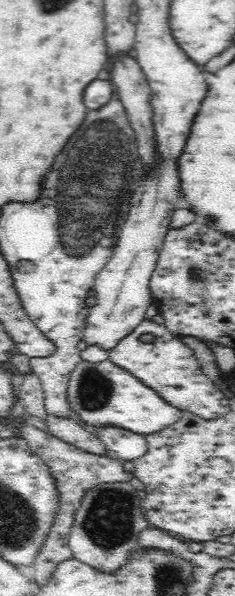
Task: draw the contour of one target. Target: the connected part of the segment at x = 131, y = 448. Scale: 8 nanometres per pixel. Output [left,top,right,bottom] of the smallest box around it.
[95,427,147,462]

